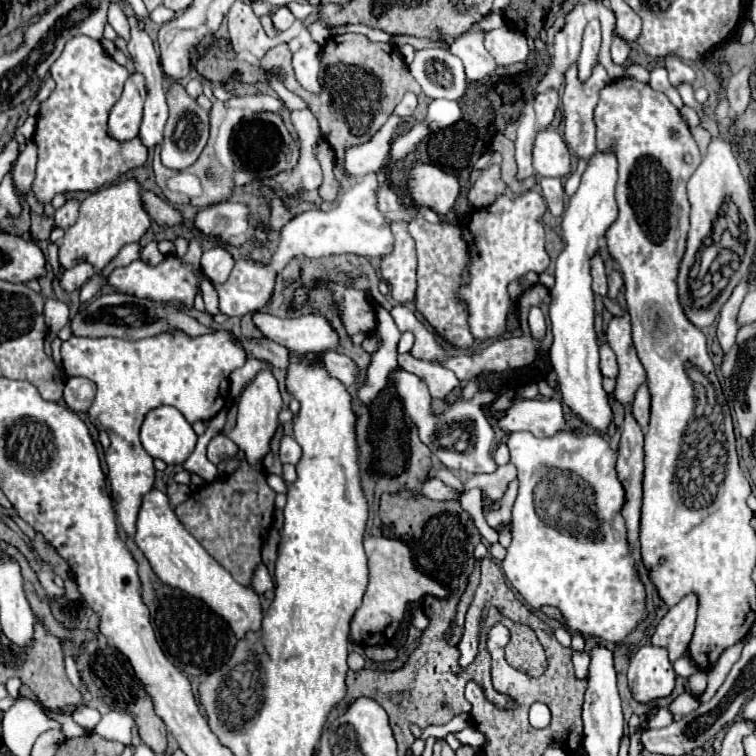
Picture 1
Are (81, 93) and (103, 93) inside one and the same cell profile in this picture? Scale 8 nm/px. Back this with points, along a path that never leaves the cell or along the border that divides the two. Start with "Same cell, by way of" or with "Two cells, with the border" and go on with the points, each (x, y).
Same cell, by way of (89, 101)

